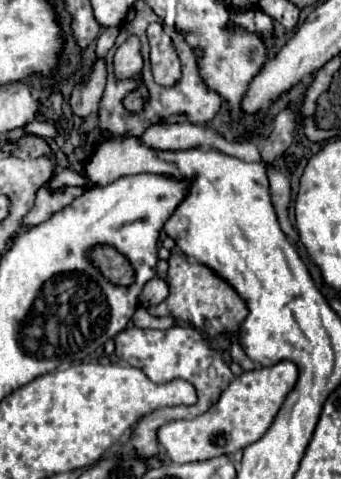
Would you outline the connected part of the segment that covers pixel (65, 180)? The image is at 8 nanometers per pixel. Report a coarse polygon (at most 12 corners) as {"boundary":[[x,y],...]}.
{"boundary":[[71,168],[51,176],[49,188],[53,192],[87,186],[87,176]]}

